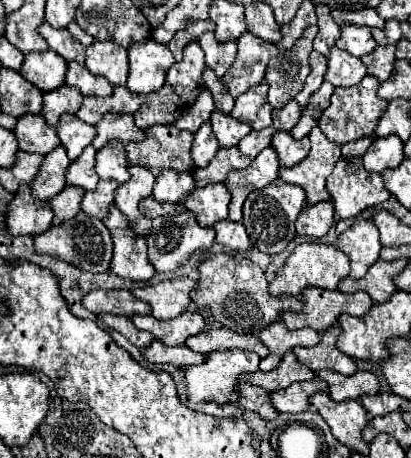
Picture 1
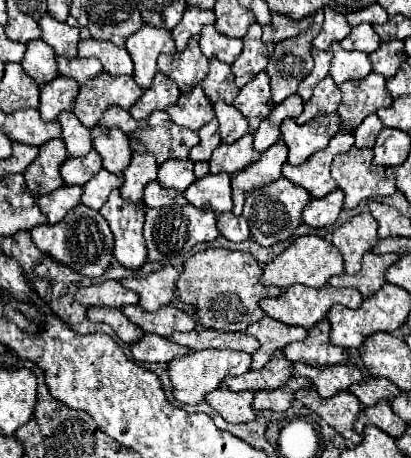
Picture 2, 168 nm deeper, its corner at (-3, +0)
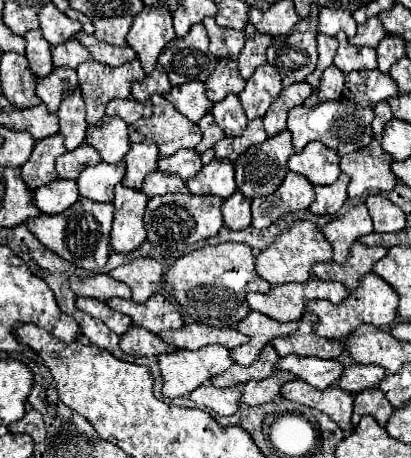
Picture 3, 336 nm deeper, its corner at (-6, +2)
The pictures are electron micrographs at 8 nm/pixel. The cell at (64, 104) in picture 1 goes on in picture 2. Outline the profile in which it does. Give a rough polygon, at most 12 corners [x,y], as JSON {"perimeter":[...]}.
{"perimeter":[[57,77],[41,87],[41,119],[73,111],[77,83]]}

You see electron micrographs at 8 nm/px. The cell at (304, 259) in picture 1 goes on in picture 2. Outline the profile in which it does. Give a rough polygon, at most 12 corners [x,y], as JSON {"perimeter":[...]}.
{"perimeter":[[297,237],[263,267],[261,285],[319,289],[343,273],[339,249]]}

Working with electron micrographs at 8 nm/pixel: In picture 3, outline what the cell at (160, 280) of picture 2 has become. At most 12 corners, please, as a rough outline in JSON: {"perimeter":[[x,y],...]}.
{"perimeter":[[136,257],[110,275],[142,303],[160,289],[164,267]]}

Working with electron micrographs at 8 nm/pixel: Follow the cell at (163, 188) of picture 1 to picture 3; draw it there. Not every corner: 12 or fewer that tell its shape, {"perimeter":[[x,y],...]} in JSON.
{"perimeter":[[194,149],[160,157],[158,167],[188,181],[202,167]]}

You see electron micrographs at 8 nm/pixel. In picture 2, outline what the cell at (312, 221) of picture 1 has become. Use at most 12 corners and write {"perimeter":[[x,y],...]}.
{"perimeter":[[343,193],[311,199],[303,223],[313,229],[329,227],[343,209]]}

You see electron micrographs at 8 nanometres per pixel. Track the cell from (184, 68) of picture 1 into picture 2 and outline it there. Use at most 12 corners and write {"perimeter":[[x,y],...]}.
{"perimeter":[[199,35],[185,51],[159,55],[159,71],[183,93],[199,85],[209,61],[199,49]]}

